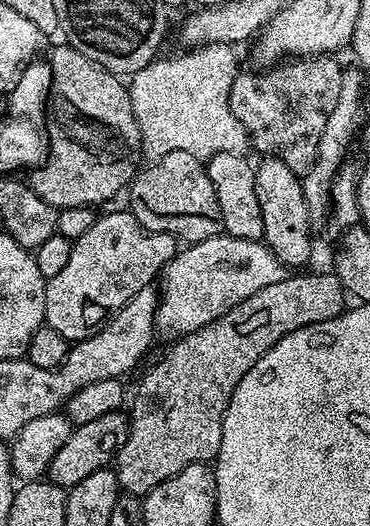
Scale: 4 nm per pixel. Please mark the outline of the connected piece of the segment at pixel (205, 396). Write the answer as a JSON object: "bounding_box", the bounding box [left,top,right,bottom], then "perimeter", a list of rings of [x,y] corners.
{"bounding_box":[115,271,347,498],"perimeter":[[[332,271],[305,274],[287,274],[283,282],[275,282],[275,286],[263,286],[259,294],[251,294],[243,303],[223,314],[215,322],[195,330],[190,336],[182,336],[169,348],[169,353],[146,374],[137,388],[137,397],[133,400],[129,437],[117,452],[115,471],[121,484],[122,493],[144,498],[159,482],[167,482],[179,470],[188,464],[209,462],[216,457],[223,438],[223,418],[227,406],[231,402],[231,394],[235,394],[235,386],[283,338],[287,333],[299,330],[303,326],[311,326],[319,322],[327,322],[346,311],[347,293],[341,280]]]}

